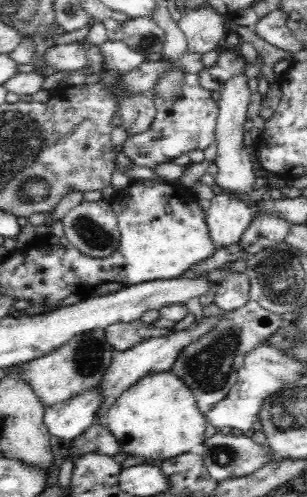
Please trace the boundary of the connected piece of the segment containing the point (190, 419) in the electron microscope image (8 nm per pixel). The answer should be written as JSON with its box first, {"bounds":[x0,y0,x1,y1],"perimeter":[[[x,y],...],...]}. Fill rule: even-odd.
{"bounds":[104,370,206,462],"perimeter":[[[165,370],[150,373],[124,390],[108,409],[104,426],[117,439],[121,451],[126,455],[163,462],[200,450],[206,422],[205,414],[200,413],[191,389],[178,375]]]}

